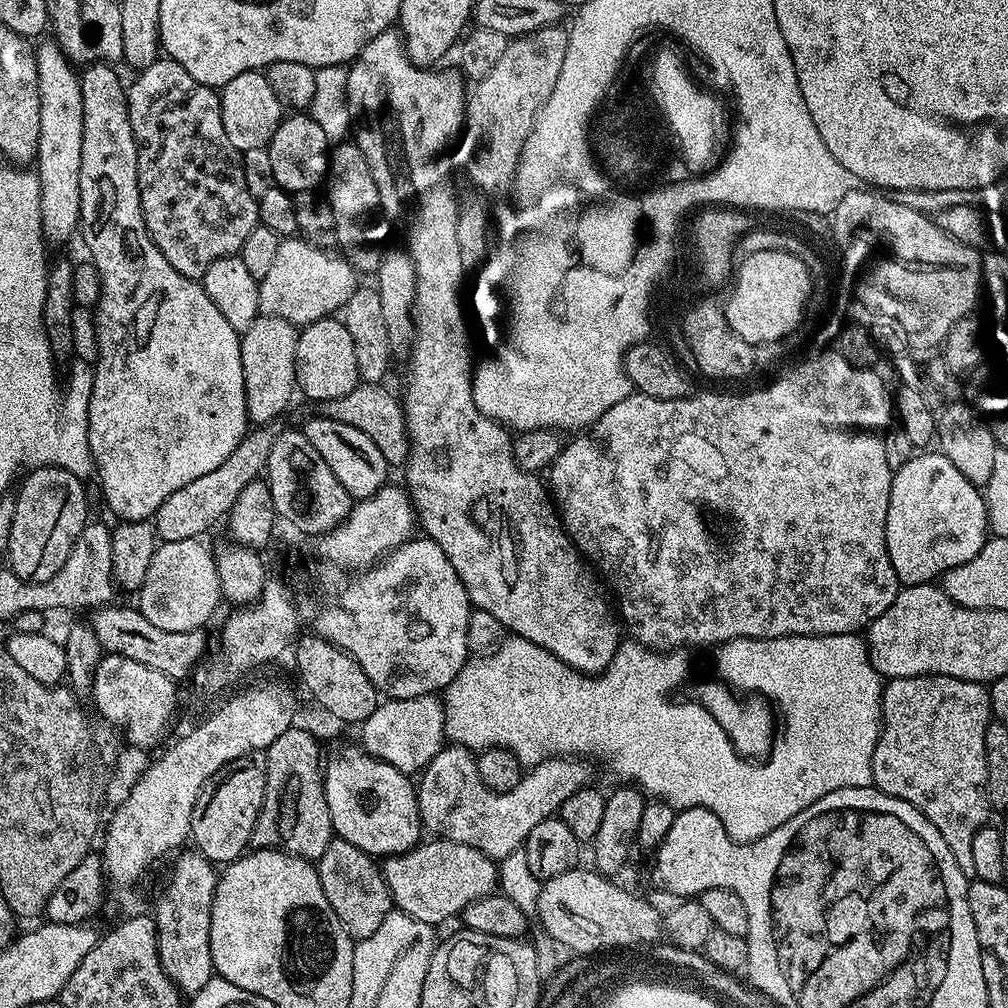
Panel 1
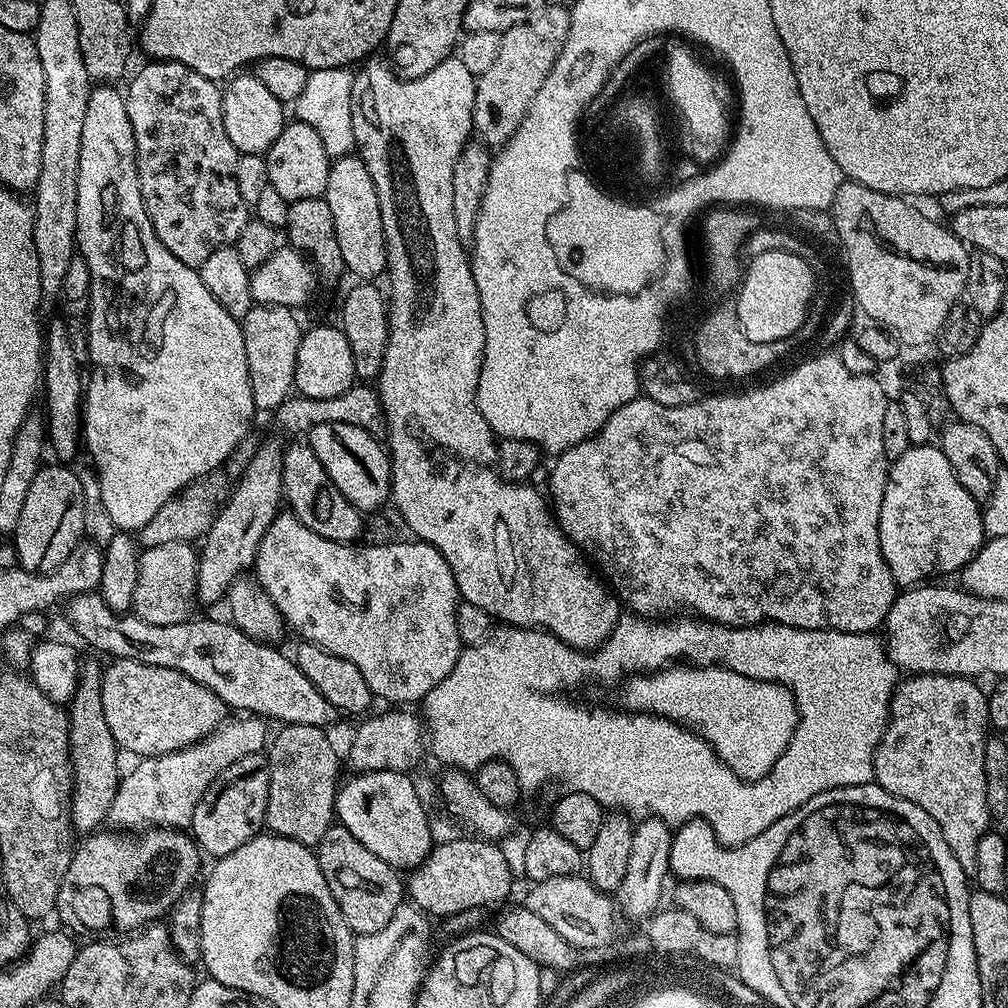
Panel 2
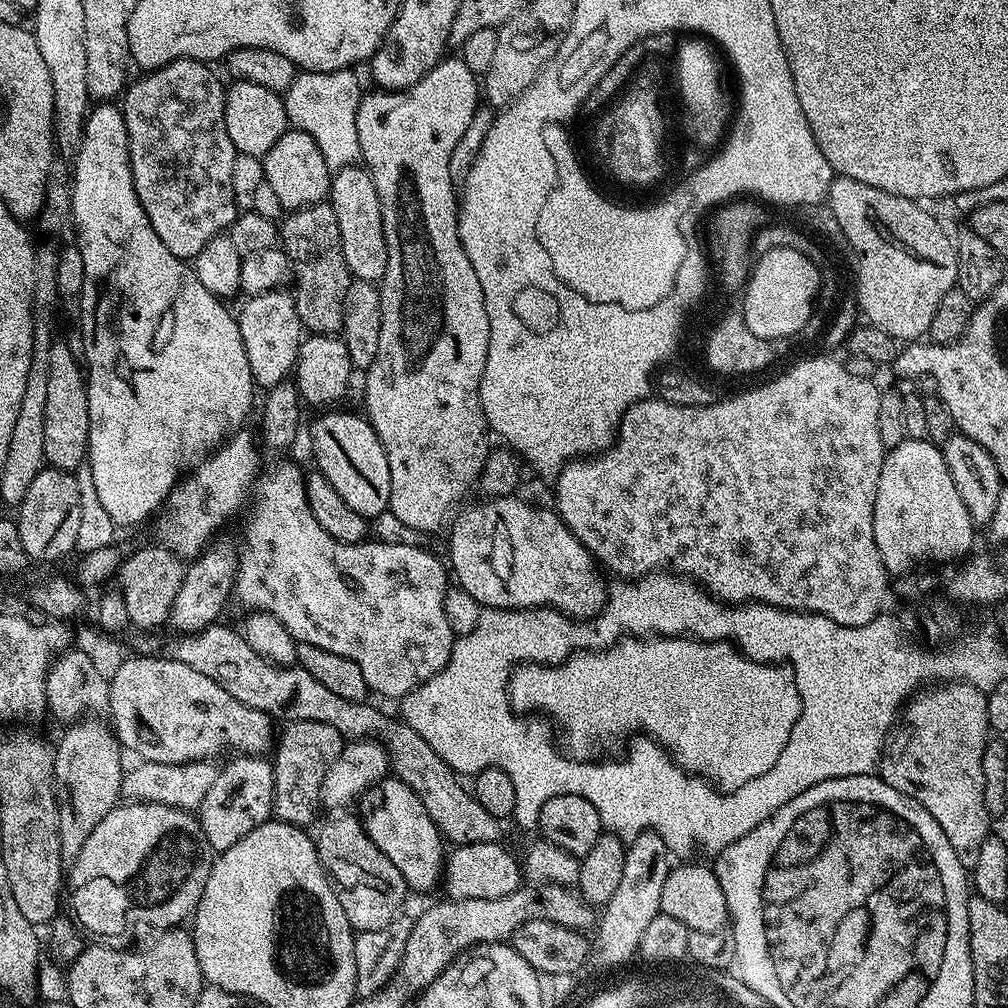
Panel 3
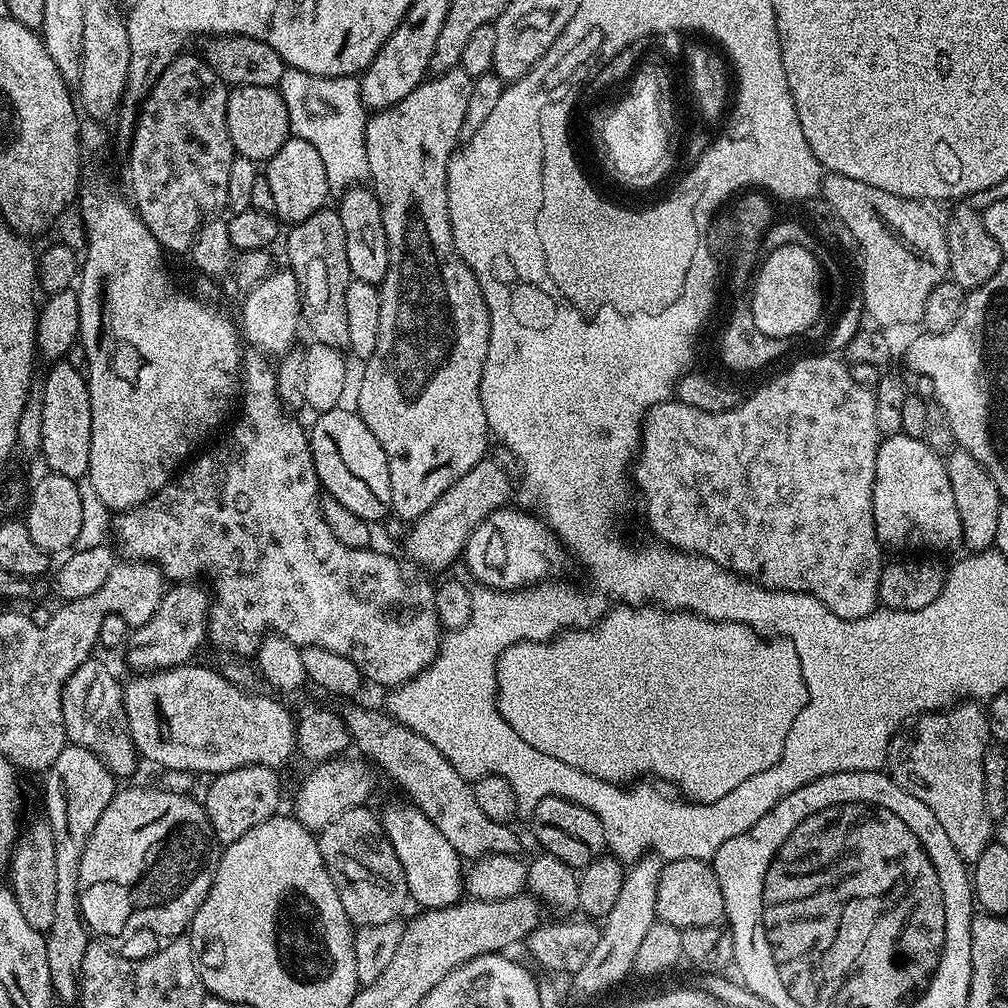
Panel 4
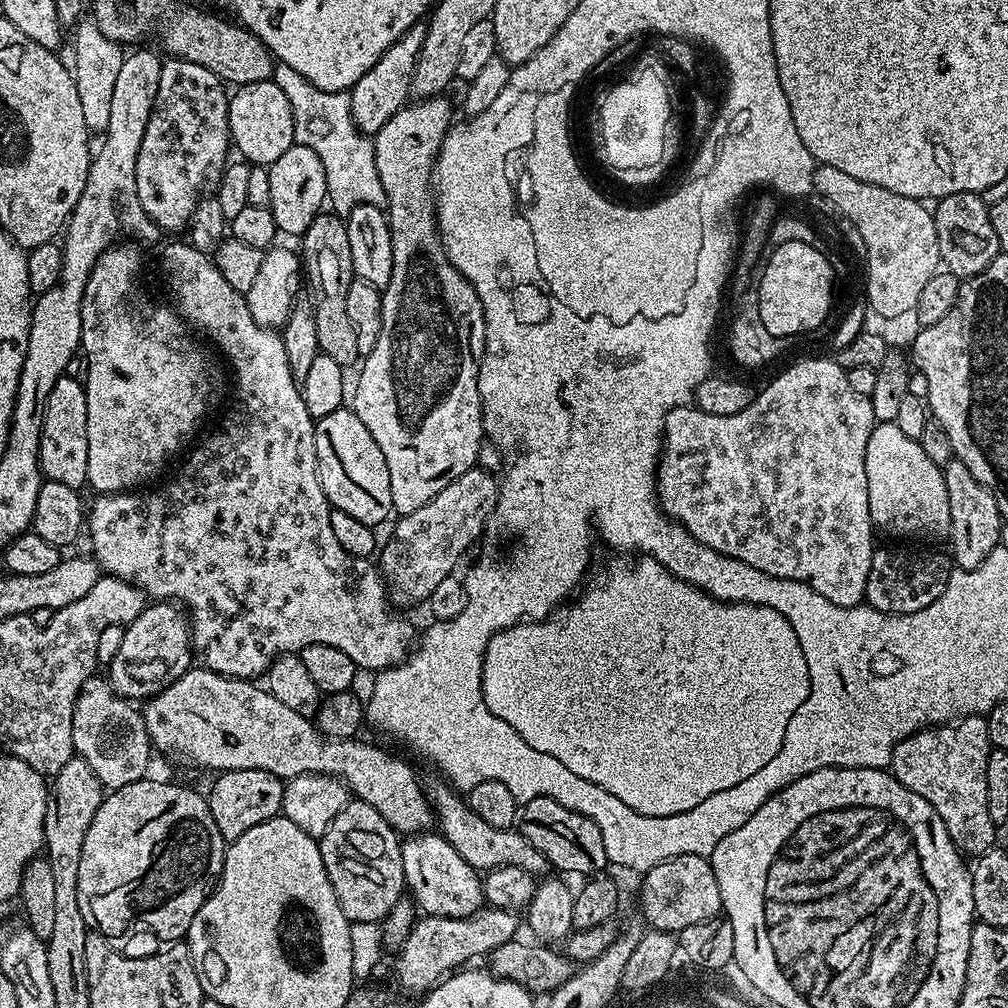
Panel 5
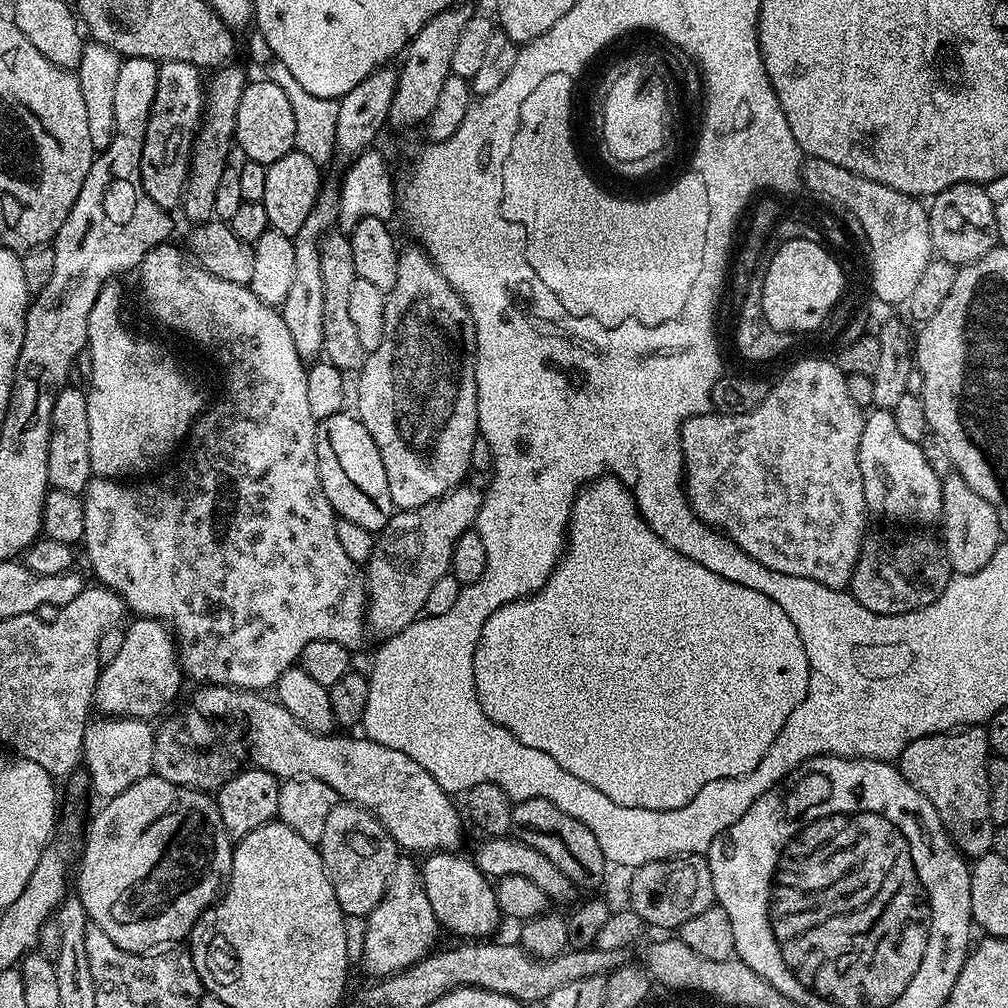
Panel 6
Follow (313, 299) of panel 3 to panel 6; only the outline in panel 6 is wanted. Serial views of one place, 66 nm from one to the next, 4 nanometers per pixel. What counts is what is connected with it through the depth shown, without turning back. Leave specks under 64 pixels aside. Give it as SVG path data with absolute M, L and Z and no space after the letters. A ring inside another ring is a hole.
M340 230L329 232L322 245L322 298L326 301L326 311L322 314L322 356L345 374L361 370L367 356L350 317L350 293L356 277L351 239Z

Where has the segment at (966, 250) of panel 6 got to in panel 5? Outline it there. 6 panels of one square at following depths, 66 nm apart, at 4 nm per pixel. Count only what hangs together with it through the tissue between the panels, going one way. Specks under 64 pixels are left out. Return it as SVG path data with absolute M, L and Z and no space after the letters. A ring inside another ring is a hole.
M959 192L943 196L935 201L934 215L938 230L938 250L943 267L959 276L967 278L982 274L994 258L1001 255L998 234L990 222L990 205L978 192Z

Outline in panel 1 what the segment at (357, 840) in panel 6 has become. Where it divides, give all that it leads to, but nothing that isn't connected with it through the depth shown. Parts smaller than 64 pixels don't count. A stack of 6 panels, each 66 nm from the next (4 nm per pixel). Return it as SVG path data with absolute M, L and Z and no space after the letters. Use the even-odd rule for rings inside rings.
M333 838L330 846L326 846L326 854L322 854L318 862L318 871L322 890L326 890L326 898L330 906L334 906L334 914L338 914L353 941L370 938L370 934L382 926L382 918L393 911L392 895L384 881L381 865L368 853L358 850L358 846Z

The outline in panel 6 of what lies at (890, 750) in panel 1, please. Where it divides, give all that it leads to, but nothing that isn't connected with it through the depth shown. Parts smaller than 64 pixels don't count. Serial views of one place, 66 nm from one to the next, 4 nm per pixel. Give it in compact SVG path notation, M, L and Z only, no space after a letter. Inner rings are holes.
M973 726L955 732L939 732L918 738L898 757L900 772L938 810L953 844L965 857L975 858L993 851L997 829L990 818L988 789L988 734L983 727Z

